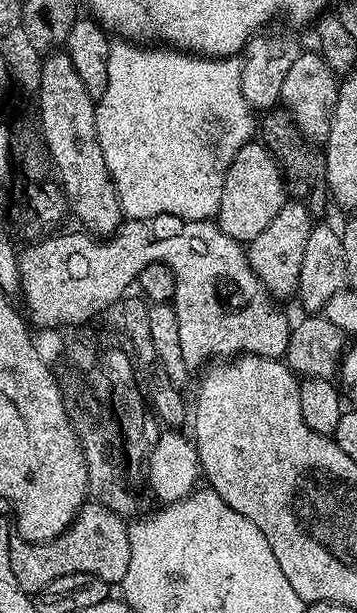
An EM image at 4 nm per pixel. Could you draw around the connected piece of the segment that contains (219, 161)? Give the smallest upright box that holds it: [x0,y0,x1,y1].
[96,41,258,221]

